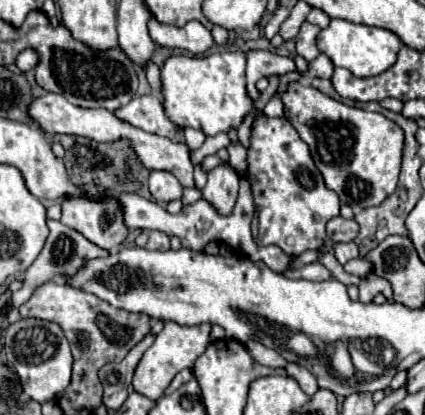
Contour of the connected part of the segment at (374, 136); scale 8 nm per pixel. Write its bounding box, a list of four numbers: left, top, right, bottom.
[280,82,404,210]

